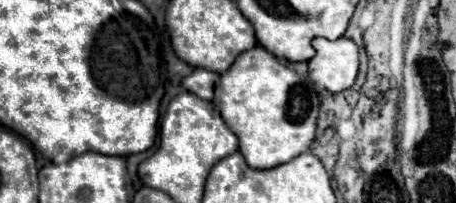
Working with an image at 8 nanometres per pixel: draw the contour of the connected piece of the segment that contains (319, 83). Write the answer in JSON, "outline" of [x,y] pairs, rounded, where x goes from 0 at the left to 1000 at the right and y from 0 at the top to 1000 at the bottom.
{"outline":[[[691,182],[686,241],[691,281],[678,300],[678,389],[691,448],[743,458],[779,409],[787,251],[770,192],[743,182],[721,202],[713,182]]]}

